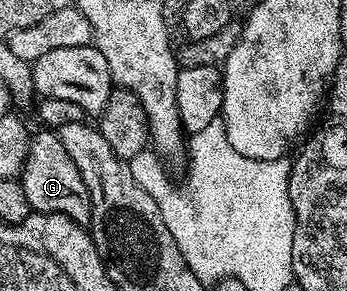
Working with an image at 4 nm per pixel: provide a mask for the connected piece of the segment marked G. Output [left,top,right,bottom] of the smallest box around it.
[19,128,91,224]

